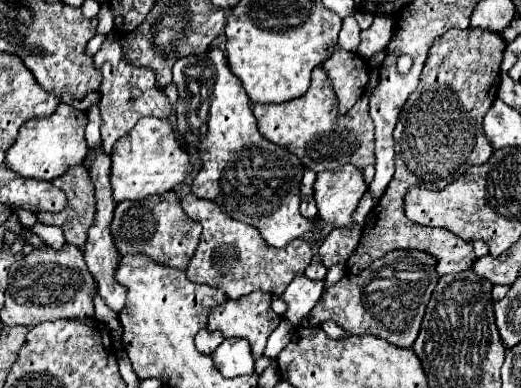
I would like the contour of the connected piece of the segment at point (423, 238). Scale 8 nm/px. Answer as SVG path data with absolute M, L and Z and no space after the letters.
M449 29L447 33L443 33L443 37L437 39L437 43L433 43L433 47L431 47L431 79L425 79L425 95L419 97L419 99L431 97L431 111L429 111L429 107L419 107L419 111L403 111L399 115L397 127L393 131L395 175L393 175L385 195L379 199L379 203L373 207L373 211L365 219L365 227L363 227L357 251L347 261L349 273L353 273L353 275L361 273L375 259L379 259L381 255L385 255L393 249L419 249L419 251L433 255L437 259L437 275L439 277L443 277L447 273L459 273L459 271L469 269L469 263L473 263L473 259L475 259L473 245L469 241L459 239L457 235L449 233L447 229L427 227L427 225L419 225L419 223L409 221L405 217L403 199L411 187L441 191L449 183L457 181L459 175L463 175L469 167L483 165L491 157L493 149L483 135L481 123L483 123L483 117L485 117L487 109L491 107L493 99L497 97L499 73L501 73L499 65L503 59L503 49L505 49L505 41L501 39L501 35L481 31L481 29Z

